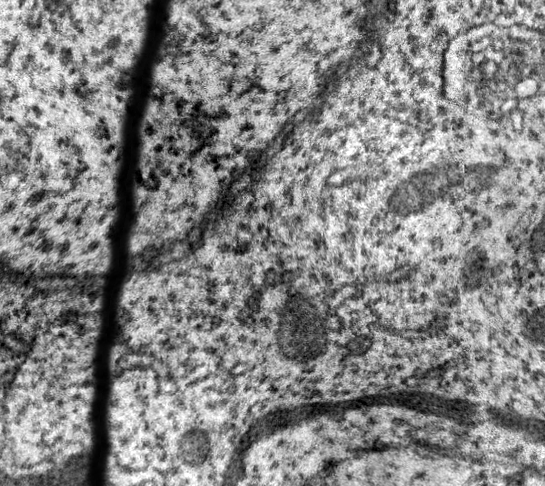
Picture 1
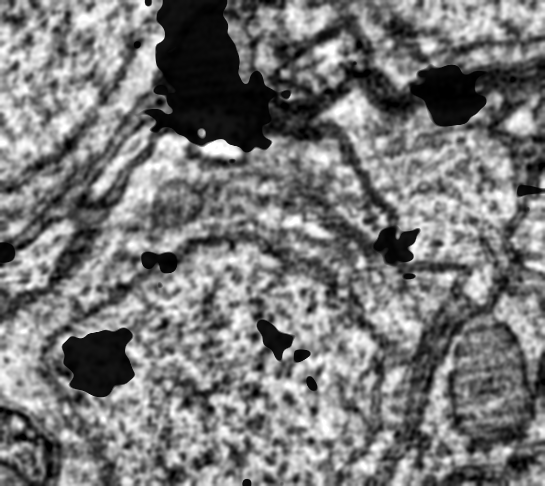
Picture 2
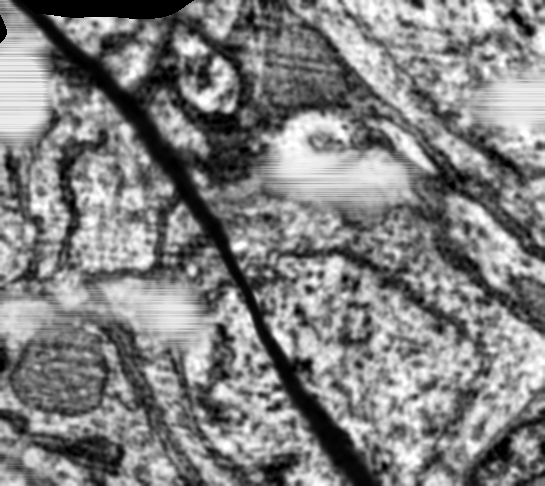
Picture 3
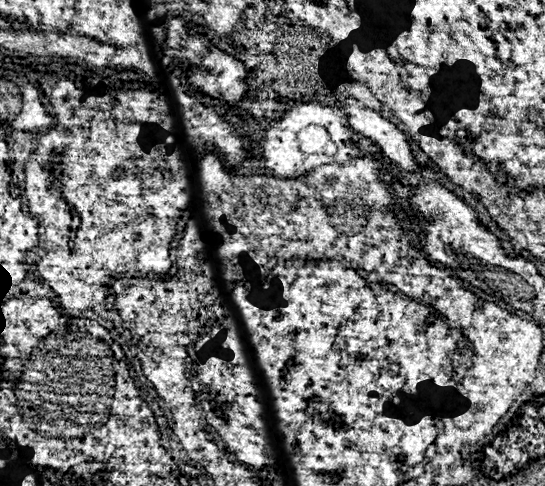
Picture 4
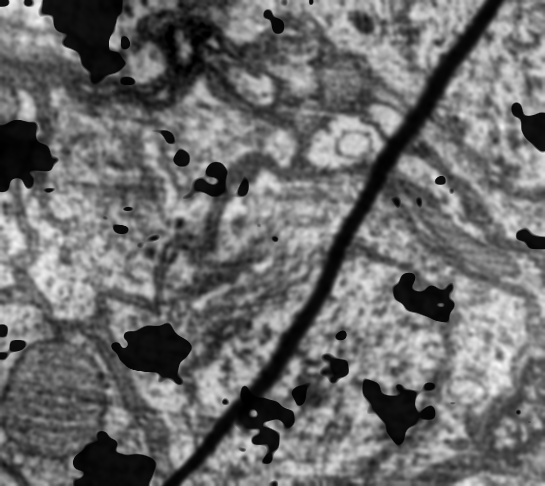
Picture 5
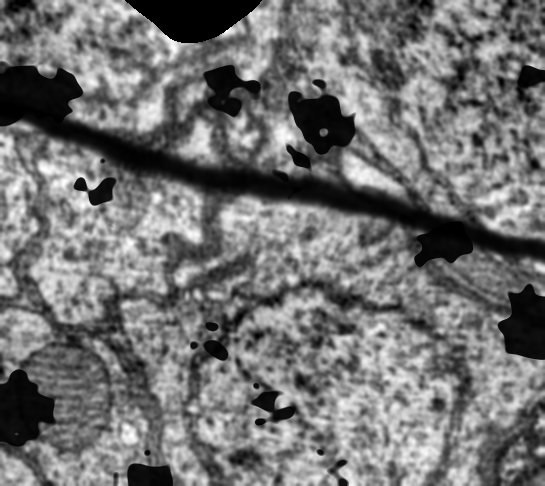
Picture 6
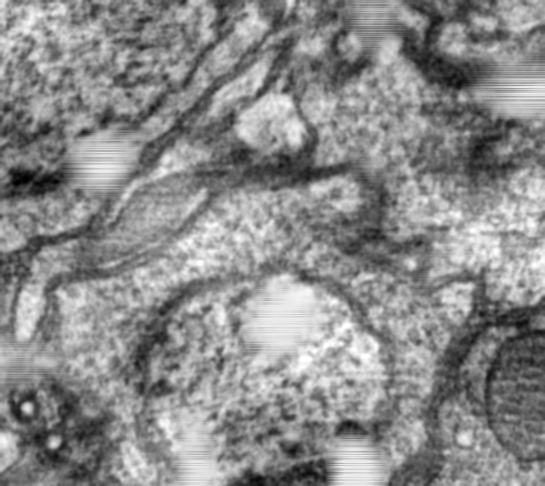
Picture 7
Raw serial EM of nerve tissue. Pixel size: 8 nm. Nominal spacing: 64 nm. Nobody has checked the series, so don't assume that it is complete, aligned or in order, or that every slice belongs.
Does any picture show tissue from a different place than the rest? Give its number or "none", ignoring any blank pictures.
1

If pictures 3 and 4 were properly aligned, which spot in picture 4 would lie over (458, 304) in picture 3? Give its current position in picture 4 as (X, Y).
(442, 297)

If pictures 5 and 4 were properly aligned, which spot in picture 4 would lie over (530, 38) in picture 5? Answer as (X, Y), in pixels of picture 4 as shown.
(544, 60)

